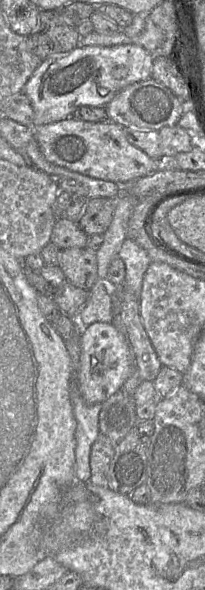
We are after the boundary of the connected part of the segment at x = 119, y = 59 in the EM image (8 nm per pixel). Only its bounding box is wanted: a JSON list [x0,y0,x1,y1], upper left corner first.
[24,44,154,126]

